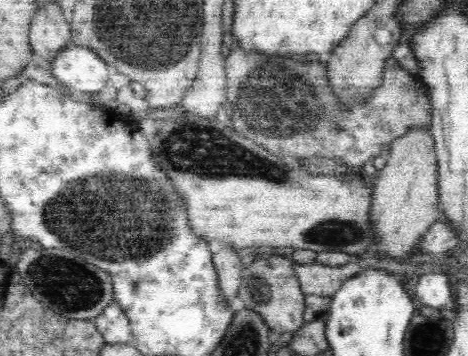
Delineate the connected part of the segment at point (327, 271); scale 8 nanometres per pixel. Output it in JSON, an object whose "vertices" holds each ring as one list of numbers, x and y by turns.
{"vertices":[[356,259,343,266,329,266,319,262,295,263,294,273,298,276,304,295,332,297,345,280,359,272,360,264]]}

